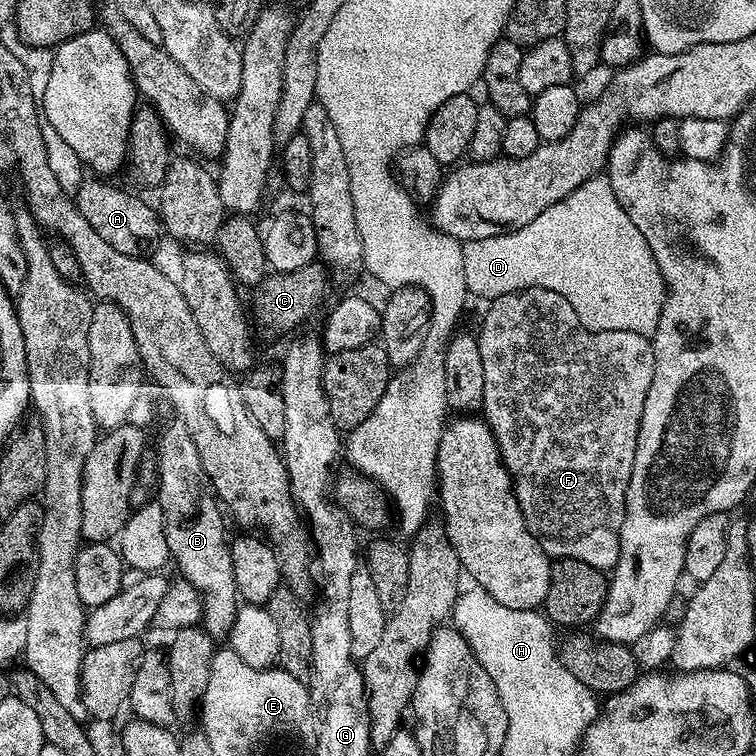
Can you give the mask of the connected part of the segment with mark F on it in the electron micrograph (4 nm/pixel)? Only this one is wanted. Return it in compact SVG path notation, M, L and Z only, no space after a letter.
M545 288L522 289L518 290L516 293L502 294L501 297L491 301L487 307L489 307L488 313L485 314L484 321L480 324L480 332L478 331L480 349L482 350L482 371L484 371L486 377L482 416L488 425L488 429L494 434L502 462L506 466L506 470L512 476L512 489L516 491L518 506L522 510L522 518L526 522L528 532L534 534L534 538L540 543L542 550L550 558L578 558L578 562L586 562L590 566L594 566L601 570L611 570L615 568L618 562L618 554L620 553L620 531L622 530L624 511L626 510L626 490L630 486L630 470L634 470L634 450L638 446L638 430L642 422L642 406L646 406L646 394L650 394L650 382L654 378L654 350L652 349L651 339L642 334L634 334L630 330L591 332L589 328L583 328L579 320L566 311L566 305L562 298L562 294L554 294L554 290L546 290Z

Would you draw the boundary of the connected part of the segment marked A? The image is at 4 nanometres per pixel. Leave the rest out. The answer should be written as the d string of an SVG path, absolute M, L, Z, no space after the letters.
M85 178L78 186L74 199L82 218L86 218L86 222L90 222L90 226L94 226L97 234L107 244L114 246L114 250L131 256L147 257L148 251L159 242L160 236L162 237L162 225L157 209L120 188L114 188L104 180L107 179Z

